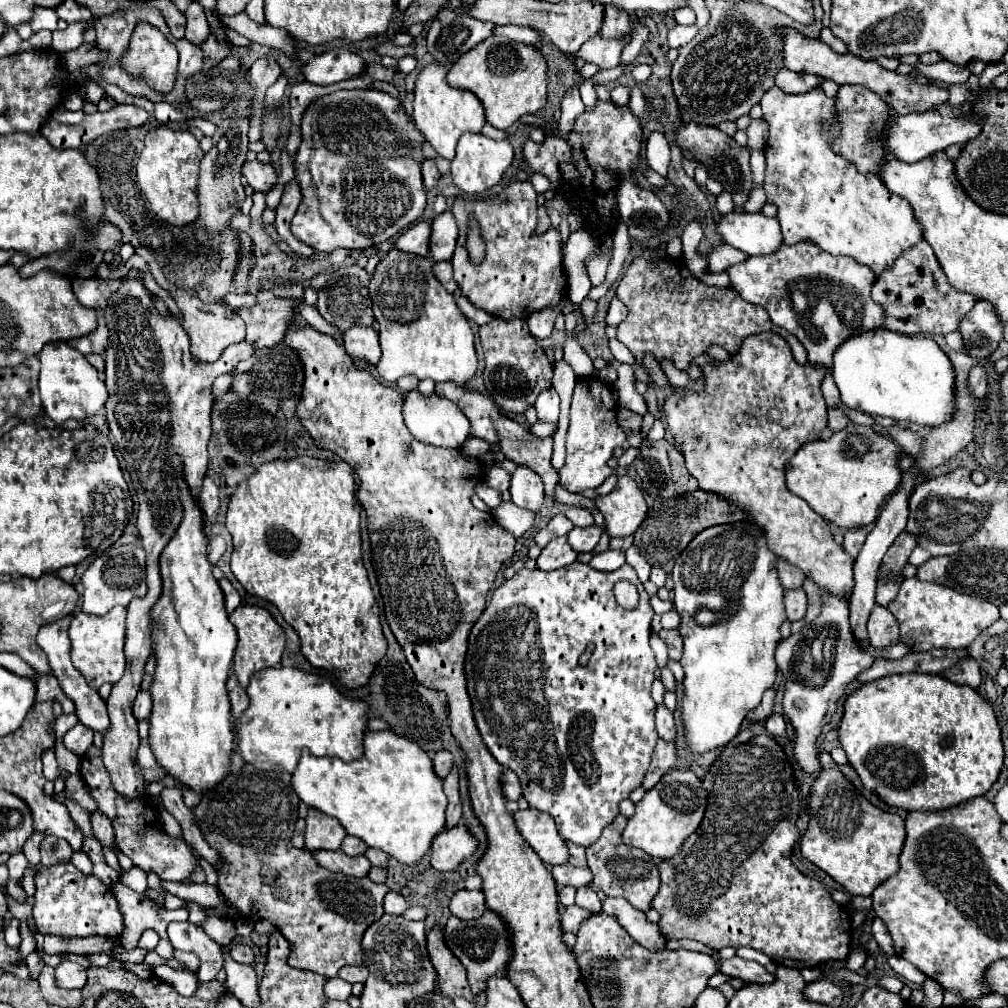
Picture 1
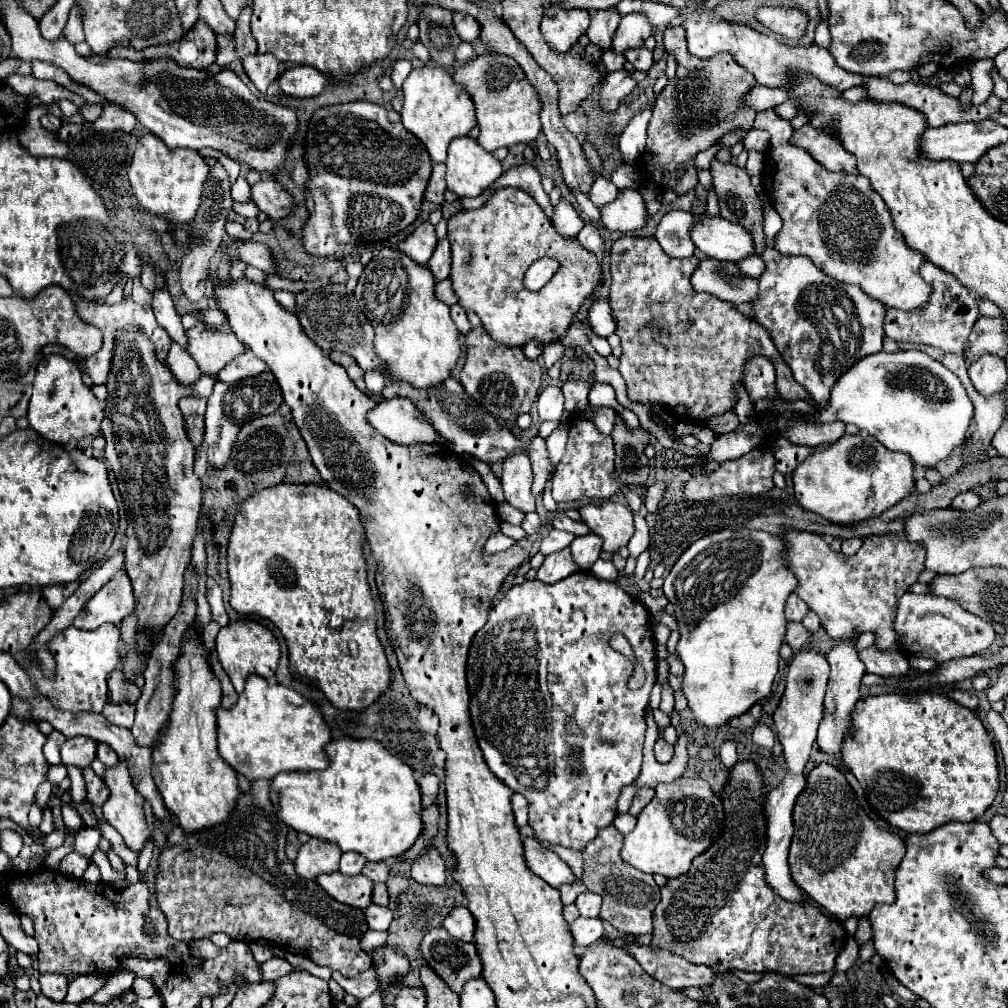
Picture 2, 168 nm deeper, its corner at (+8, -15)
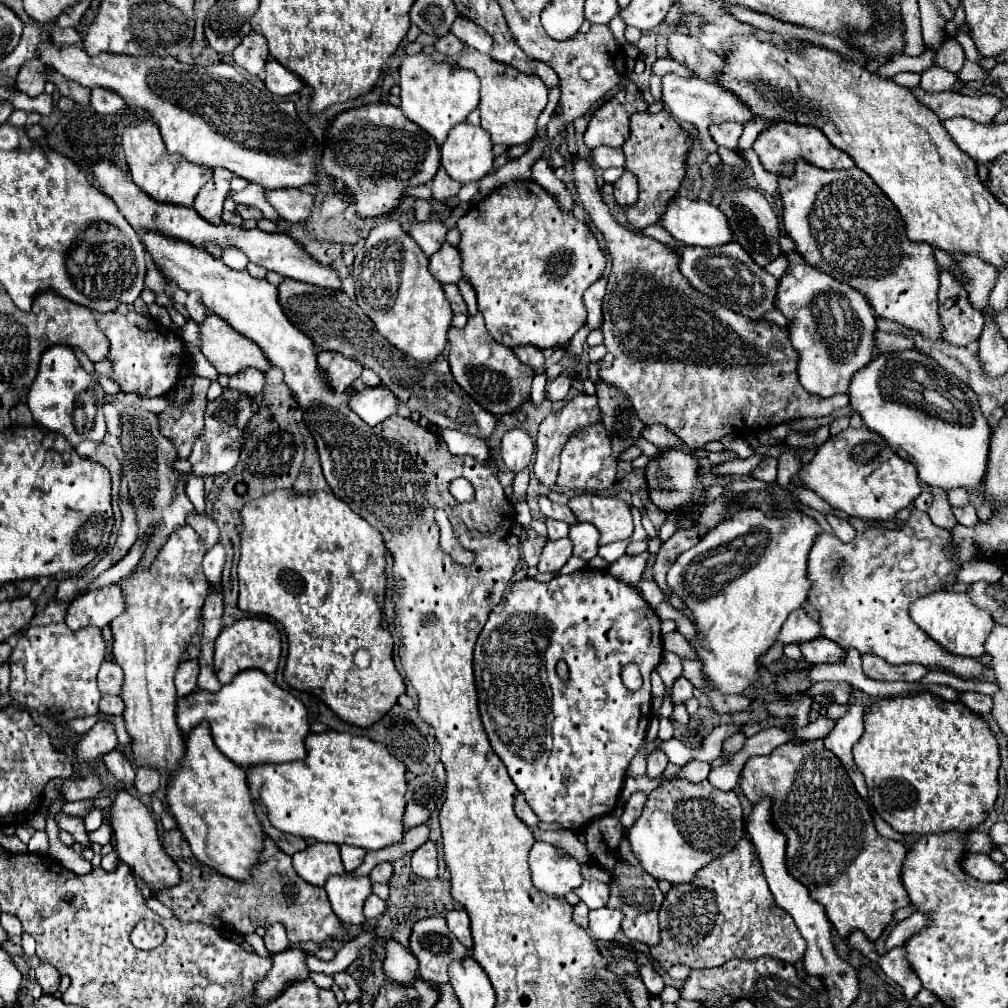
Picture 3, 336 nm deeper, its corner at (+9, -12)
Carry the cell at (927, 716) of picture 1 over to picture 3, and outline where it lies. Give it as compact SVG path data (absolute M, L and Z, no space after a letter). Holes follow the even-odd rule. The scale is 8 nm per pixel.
M917 693L917 695L905 695L905 697L885 697L873 703L865 711L865 733L863 737L855 743L853 747L853 757L859 767L859 771L865 775L867 787L869 787L869 797L883 821L887 821L897 833L903 835L927 835L927 833L947 833L947 831L957 831L957 833L969 833L973 831L979 823L985 821L987 813L993 809L999 783L997 783L997 771L999 771L999 747L993 731L989 729L987 721L983 721L979 715L969 711L961 701L945 701L937 695L931 693Z

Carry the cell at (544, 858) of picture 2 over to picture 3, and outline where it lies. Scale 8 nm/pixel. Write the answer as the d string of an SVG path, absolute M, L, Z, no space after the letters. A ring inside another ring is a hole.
M535 843L529 853L533 885L549 895L565 897L583 883L581 865L571 855L561 855L549 843Z

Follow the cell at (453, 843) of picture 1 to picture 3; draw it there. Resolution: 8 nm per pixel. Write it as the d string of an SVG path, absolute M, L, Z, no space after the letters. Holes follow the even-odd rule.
M427 841L411 855L411 869L423 879L437 877L437 847L433 841Z

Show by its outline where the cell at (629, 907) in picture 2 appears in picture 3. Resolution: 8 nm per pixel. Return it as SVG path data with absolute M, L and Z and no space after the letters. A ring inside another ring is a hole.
M605 815L601 819L593 819L591 823L585 825L585 837L587 837L587 851L589 851L591 859L595 859L595 863L599 863L613 877L613 883L609 885L611 897L609 897L607 905L611 909L621 909L625 913L621 931L625 933L625 937L629 941L637 941L647 947L657 945L661 941L657 913L663 903L663 893L657 887L657 879L649 877L649 873L645 873L645 869L641 867L639 859L633 855L631 845L625 837L623 825L619 823L619 819L615 815ZM597 833L601 835L601 839L597 839Z

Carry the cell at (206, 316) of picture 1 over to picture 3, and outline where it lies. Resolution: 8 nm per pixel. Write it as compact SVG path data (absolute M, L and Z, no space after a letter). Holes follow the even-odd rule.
M215 313L208 314L201 329L201 353L205 359L225 375L235 375L247 367L267 373L269 359L249 337L237 333L227 321Z

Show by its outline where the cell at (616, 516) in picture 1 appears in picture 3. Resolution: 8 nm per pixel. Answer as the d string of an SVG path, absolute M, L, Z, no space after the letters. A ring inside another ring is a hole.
M581 493L569 499L569 507L579 521L593 523L599 529L601 545L627 541L633 535L633 517L629 505L613 495Z

